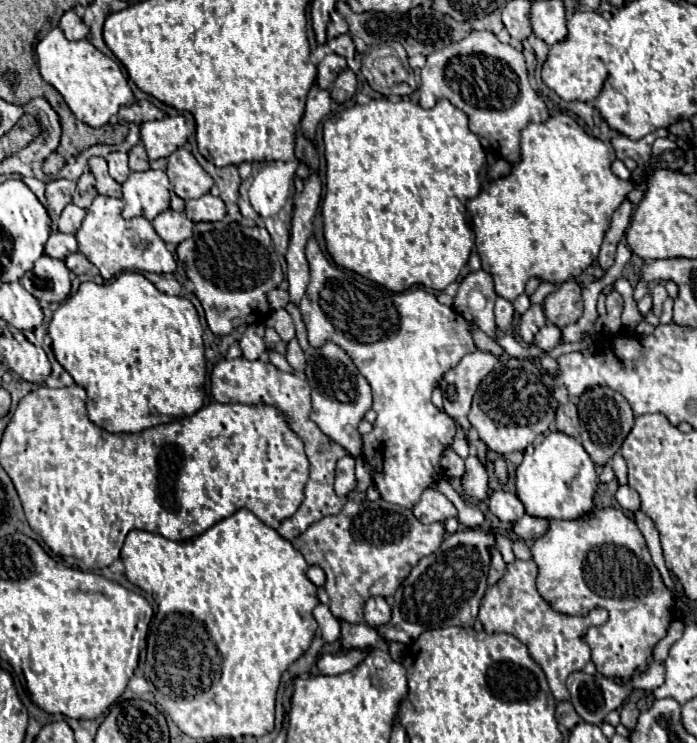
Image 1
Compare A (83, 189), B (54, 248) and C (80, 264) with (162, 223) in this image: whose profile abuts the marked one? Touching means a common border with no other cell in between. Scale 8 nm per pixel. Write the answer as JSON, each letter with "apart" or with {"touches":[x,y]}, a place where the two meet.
{"A":"apart","B":"apart","C":"apart"}

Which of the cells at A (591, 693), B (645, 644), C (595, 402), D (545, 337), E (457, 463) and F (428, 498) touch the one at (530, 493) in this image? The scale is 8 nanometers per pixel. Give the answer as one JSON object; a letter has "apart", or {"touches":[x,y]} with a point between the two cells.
{"A":"apart","B":{"touches":[573,518]},"C":{"touches":[588,453]},"D":"apart","E":"apart","F":"apart"}

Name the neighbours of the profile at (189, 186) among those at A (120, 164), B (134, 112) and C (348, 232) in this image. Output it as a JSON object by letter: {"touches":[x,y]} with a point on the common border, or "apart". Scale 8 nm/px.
{"A":"apart","B":"apart","C":"apart"}

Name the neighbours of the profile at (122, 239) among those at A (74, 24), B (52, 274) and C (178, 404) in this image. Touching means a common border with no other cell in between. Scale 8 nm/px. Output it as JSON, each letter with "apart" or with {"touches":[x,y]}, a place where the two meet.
{"A":"apart","B":"apart","C":{"touches":[128,271]}}

